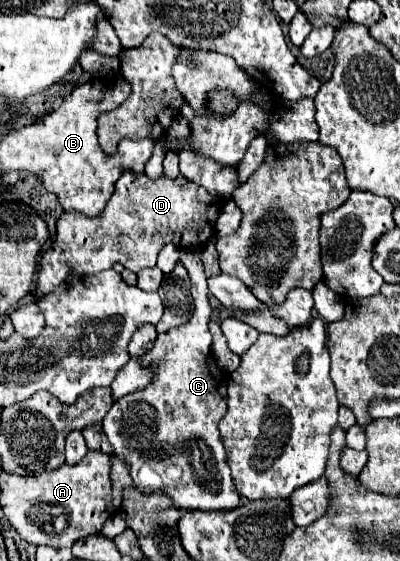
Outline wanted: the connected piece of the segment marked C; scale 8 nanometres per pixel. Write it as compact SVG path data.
M180 252L180 262L192 280L194 314L188 324L166 334L158 334L154 348L140 356L142 366L152 366L156 382L118 400L102 420L114 454L130 466L130 476L140 492L166 492L182 510L228 512L244 504L236 492L226 450L218 436L218 420L226 414L228 376L218 370L212 358L212 336L208 322L212 318L206 274L198 252Z

